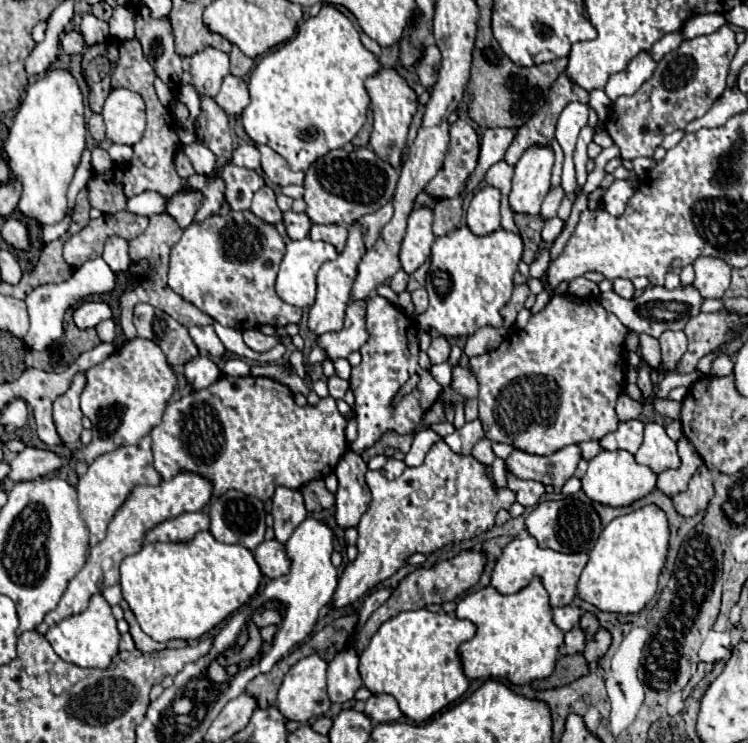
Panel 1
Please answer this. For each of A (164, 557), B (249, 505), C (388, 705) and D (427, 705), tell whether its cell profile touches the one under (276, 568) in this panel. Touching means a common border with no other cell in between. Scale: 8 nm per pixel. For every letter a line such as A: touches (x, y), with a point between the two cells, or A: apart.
A: touches (258, 565)
B: touches (258, 544)
C: apart
D: apart

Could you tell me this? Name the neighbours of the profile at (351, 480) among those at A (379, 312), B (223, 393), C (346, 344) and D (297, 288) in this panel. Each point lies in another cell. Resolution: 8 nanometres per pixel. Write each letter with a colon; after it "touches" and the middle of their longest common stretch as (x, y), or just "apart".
A: touches (354, 452)
B: touches (339, 460)
C: apart
D: apart

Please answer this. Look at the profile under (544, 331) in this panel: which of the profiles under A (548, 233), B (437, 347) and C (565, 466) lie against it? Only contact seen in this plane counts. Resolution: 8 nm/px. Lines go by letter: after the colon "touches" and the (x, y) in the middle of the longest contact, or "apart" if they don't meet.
A: apart
B: apart
C: touches (546, 454)

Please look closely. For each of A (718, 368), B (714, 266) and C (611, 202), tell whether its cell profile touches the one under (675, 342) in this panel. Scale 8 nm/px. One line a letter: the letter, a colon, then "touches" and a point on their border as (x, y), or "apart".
A: apart
B: apart
C: apart

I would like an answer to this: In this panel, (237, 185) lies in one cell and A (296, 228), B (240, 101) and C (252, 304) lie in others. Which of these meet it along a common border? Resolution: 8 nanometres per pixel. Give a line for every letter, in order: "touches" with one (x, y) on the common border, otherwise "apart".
A: apart
B: apart
C: touches (240, 210)

